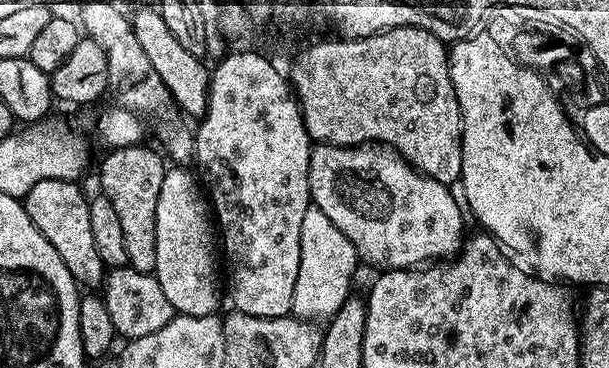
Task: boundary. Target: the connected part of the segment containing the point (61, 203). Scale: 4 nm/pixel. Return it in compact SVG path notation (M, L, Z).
M42 179L42 183L34 183L22 200L26 215L46 235L46 243L58 251L62 263L66 263L66 271L75 279L77 286L96 291L101 288L106 277L106 266L98 255L98 247L94 247L94 235L90 228L89 198L84 197L81 186L74 181L62 179Z

